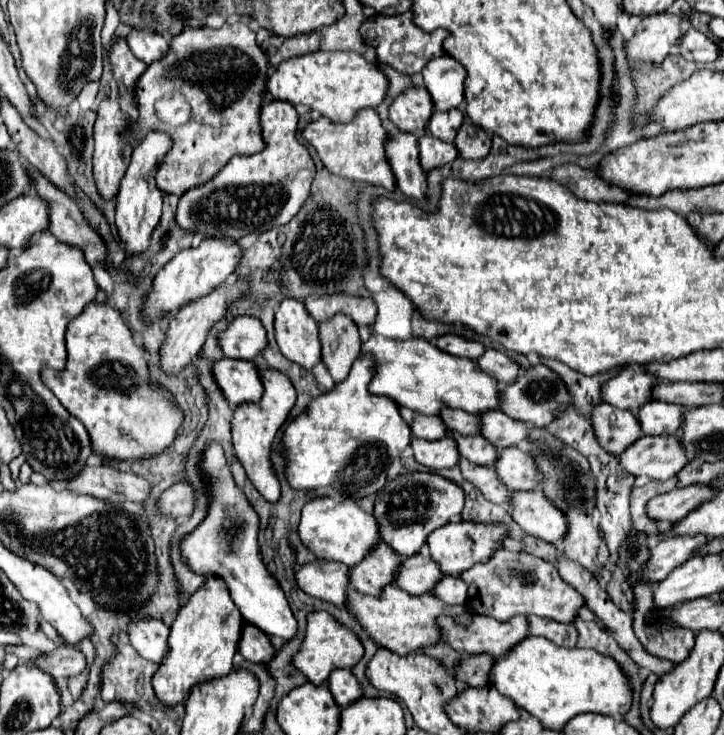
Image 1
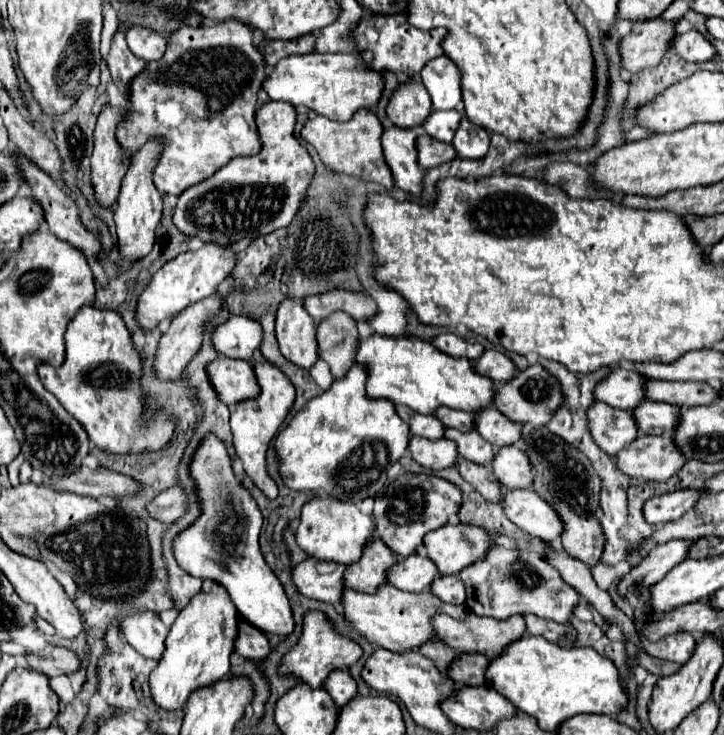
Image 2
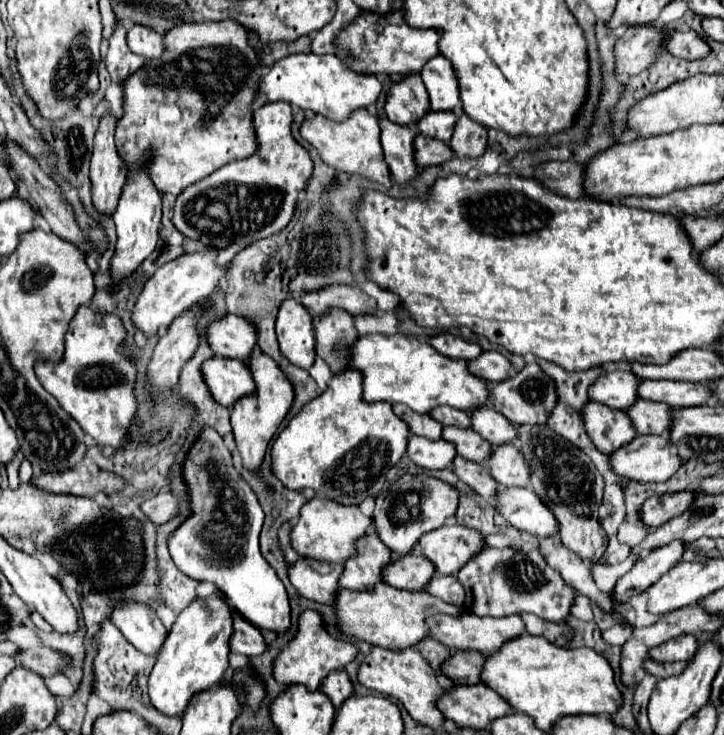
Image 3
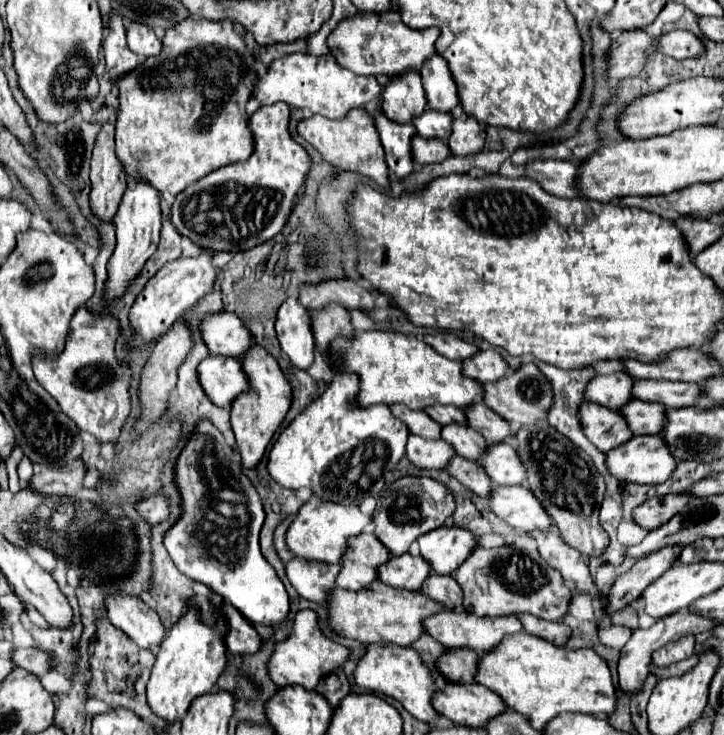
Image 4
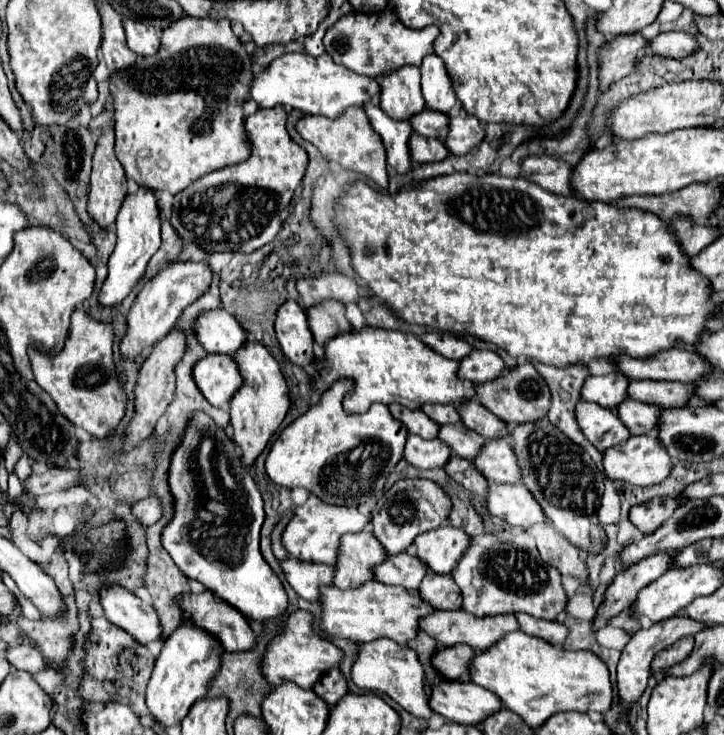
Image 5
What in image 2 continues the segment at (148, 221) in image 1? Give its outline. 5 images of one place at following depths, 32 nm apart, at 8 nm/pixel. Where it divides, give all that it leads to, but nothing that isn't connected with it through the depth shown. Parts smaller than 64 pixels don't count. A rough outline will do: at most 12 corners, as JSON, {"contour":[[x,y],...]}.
{"contour":[[160,136],[134,154],[114,210],[122,268],[152,250]]}

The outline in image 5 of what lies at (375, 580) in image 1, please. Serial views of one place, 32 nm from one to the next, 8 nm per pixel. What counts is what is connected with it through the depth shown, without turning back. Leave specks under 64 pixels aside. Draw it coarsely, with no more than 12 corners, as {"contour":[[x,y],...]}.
{"contour":[[370,526],[342,538],[334,584],[360,588],[386,560]]}

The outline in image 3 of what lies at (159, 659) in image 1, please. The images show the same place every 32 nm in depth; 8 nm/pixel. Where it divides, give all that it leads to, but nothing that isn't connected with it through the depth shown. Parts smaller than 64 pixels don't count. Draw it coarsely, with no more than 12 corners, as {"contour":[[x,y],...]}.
{"contour":[[142,604],[116,606],[112,622],[142,654],[158,656],[168,634]]}

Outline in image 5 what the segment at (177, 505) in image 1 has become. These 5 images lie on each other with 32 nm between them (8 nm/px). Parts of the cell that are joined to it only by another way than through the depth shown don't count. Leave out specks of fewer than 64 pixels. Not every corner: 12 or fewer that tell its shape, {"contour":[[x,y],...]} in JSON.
{"contour":[[154,496],[132,504],[144,526],[162,518],[162,502]]}

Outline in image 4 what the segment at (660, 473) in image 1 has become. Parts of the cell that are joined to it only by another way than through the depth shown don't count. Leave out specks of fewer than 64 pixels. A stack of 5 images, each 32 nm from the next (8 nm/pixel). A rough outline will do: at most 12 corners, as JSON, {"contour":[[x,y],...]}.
{"contour":[[634,436],[606,454],[624,482],[660,484],[678,460],[662,436]]}

